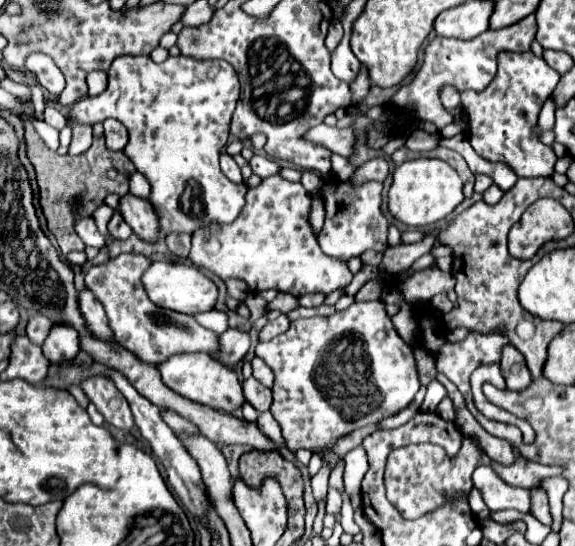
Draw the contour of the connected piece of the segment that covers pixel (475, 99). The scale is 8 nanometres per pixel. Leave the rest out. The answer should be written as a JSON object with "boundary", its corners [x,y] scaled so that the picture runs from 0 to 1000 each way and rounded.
{"boundary":[[[871,95],[861,147],[854,147],[840,168],[812,165],[802,172],[802,194],[816,216],[812,253],[823,275],[847,293],[871,293],[885,300],[899,322],[958,322],[969,286],[958,267],[934,256],[927,231],[934,227],[941,194],[969,154],[972,136],[927,95]]]}

